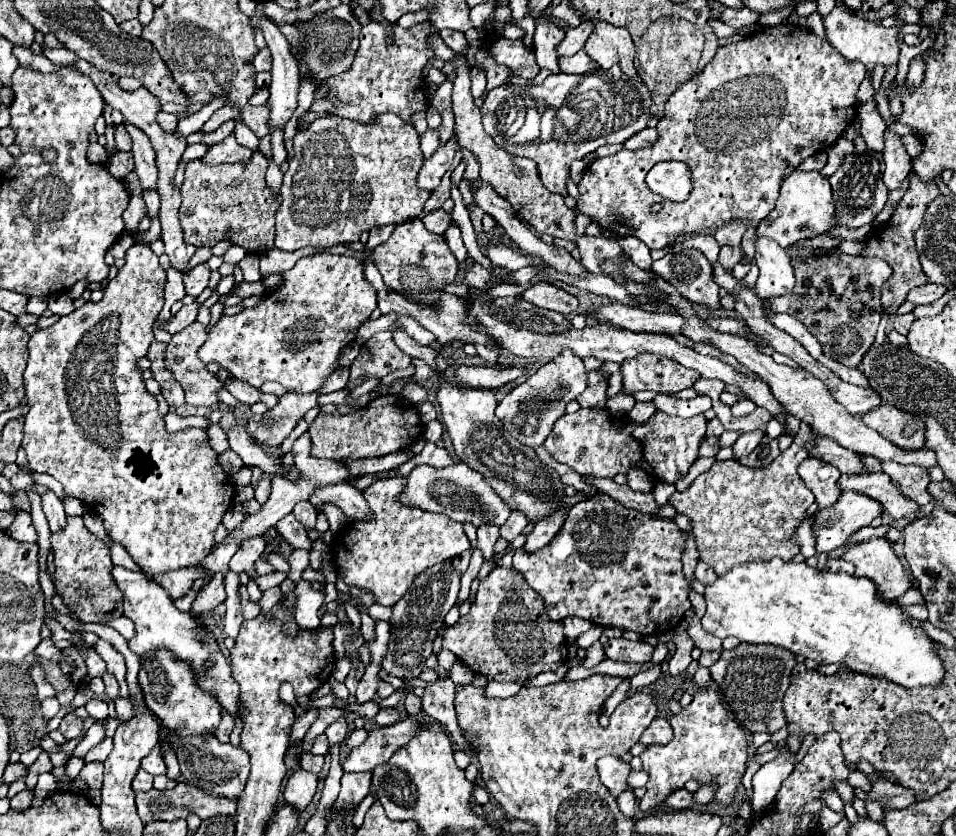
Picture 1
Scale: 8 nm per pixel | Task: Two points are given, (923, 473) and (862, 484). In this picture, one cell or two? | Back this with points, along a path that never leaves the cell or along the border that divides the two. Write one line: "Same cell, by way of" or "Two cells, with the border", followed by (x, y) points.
Two cells, with the border (883, 472), (890, 476), (891, 482), (899, 489), (899, 492), (905, 498), (908, 498), (909, 500), (916, 502), (920, 507)

